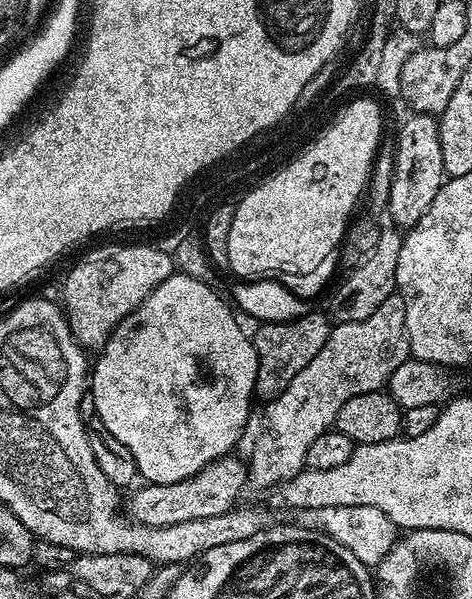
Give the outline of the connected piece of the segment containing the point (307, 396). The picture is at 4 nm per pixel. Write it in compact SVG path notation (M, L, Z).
M392 294L372 317L364 317L364 321L339 323L331 326L328 341L324 341L324 349L292 377L292 385L284 389L267 407L266 416L262 419L262 432L254 443L254 452L248 458L248 487L252 492L269 492L289 479L296 477L306 467L306 454L312 446L312 441L320 437L320 433L331 430L334 426L336 413L340 413L340 405L352 397L360 397L360 393L381 391L387 386L392 373L406 359L411 358L410 342L406 336L404 321L404 301L398 294Z

